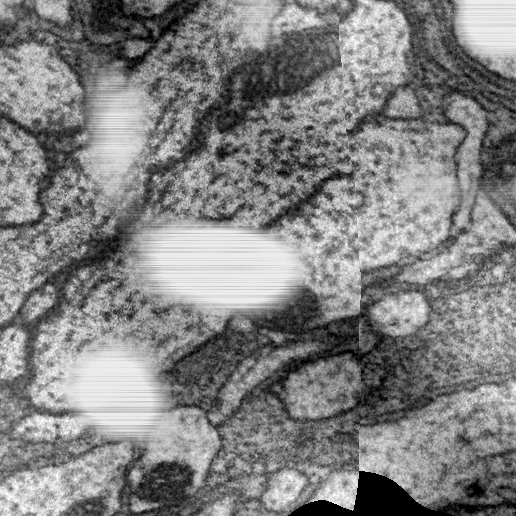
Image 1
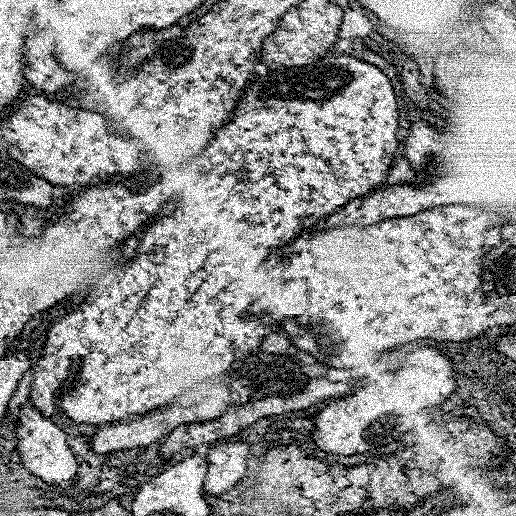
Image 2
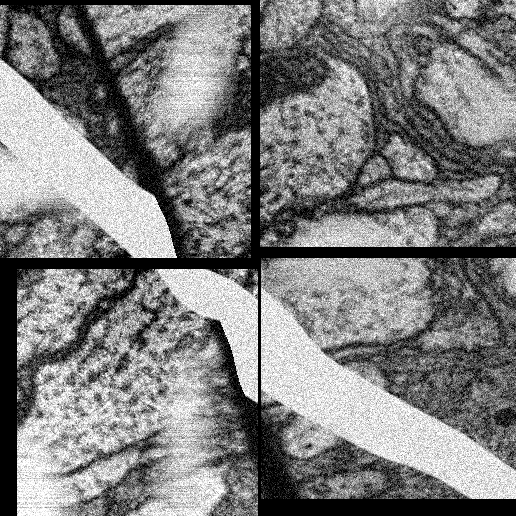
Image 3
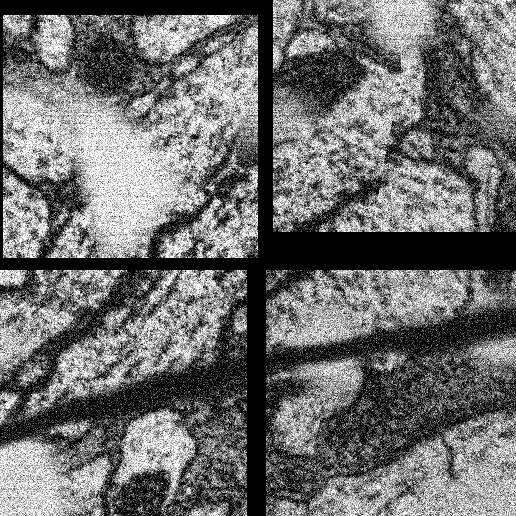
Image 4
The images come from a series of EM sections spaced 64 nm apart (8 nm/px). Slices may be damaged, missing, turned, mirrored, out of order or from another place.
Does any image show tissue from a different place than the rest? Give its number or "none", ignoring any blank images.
none

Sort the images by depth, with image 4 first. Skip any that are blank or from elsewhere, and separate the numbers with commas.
4, 1, 3, 2

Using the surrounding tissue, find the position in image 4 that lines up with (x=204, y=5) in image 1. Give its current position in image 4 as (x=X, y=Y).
(x=209, y=62)

